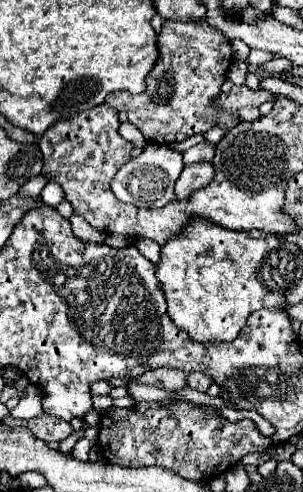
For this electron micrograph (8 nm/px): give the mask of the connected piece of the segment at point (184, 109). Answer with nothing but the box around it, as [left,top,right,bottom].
[105,21,239,145]

